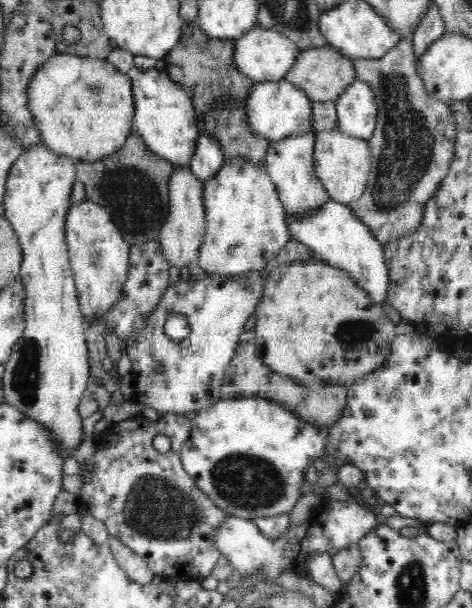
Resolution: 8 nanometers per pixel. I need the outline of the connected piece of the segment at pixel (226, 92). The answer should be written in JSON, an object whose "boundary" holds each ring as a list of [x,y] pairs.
{"boundary":[[[196,20],[185,21],[179,43],[164,57],[164,70],[172,81],[184,88],[193,103],[200,132],[220,143],[225,159],[240,157],[252,164],[264,165],[272,141],[256,137],[248,127],[246,100],[256,82],[236,69],[234,44],[236,39],[210,38],[202,34]]]}

